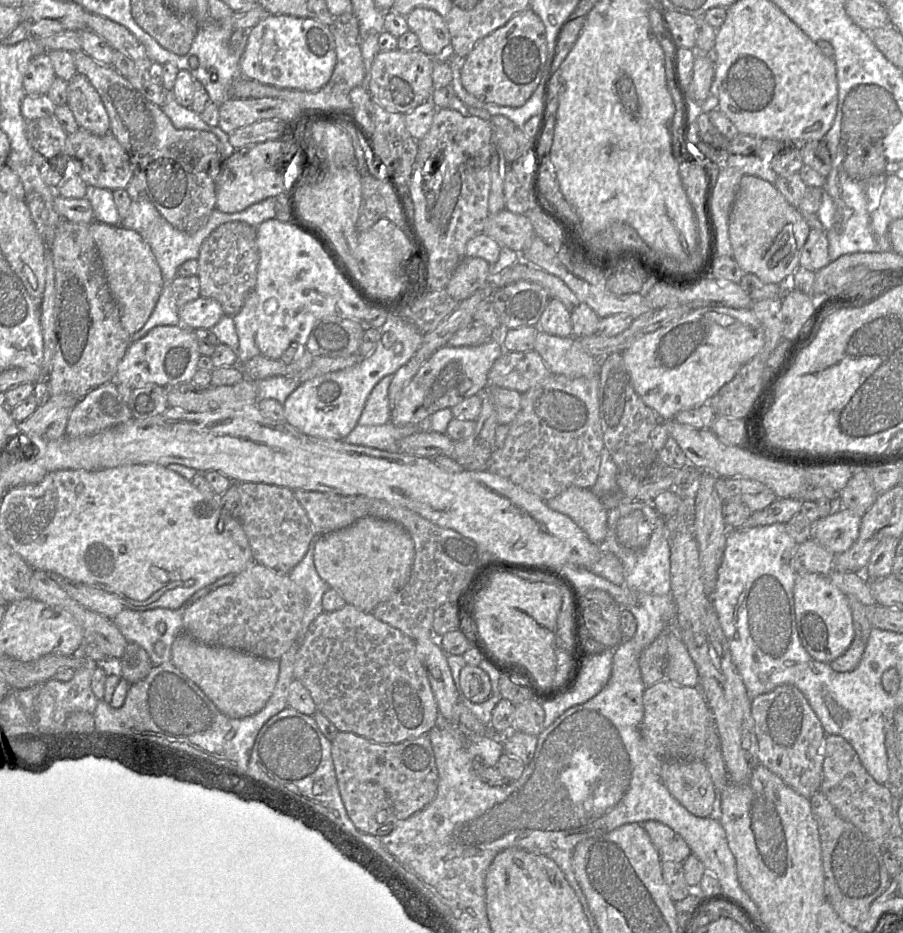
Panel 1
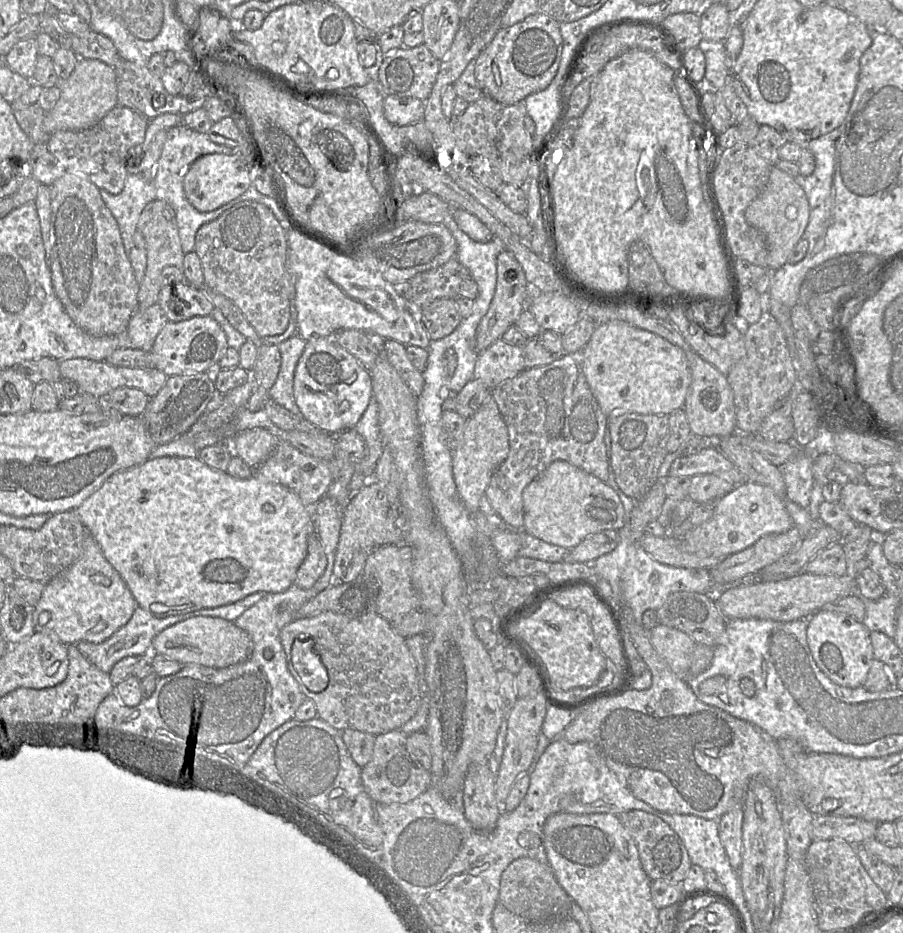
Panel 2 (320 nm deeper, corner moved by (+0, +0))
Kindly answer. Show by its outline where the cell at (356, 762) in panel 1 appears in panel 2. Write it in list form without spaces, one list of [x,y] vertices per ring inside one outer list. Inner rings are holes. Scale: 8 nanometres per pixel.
[[[401,729],[376,735],[372,758],[361,771],[363,786],[373,800],[385,804],[406,803],[432,785],[430,771],[408,752],[407,737]]]

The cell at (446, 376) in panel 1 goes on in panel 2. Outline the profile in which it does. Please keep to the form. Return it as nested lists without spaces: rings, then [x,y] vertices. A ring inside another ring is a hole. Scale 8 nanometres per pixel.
[[[508,250],[499,253],[496,259],[497,280],[494,296],[486,314],[482,317],[476,330],[476,346],[478,355],[493,342],[500,339],[509,327],[513,326],[522,311],[527,307],[532,287],[526,279],[521,264]]]

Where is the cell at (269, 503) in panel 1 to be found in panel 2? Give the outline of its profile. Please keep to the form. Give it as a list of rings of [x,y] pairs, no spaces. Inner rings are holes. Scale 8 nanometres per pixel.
[[[313,525],[313,531],[307,538],[307,553],[296,572],[294,584],[302,589],[308,589],[312,587],[319,579],[319,577],[323,574],[326,564],[327,558],[323,550],[323,545]]]

